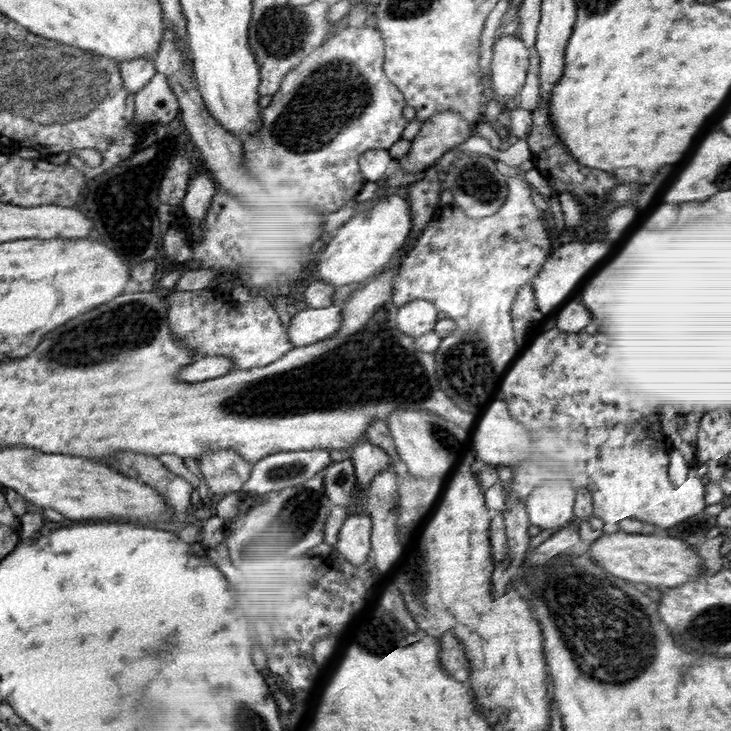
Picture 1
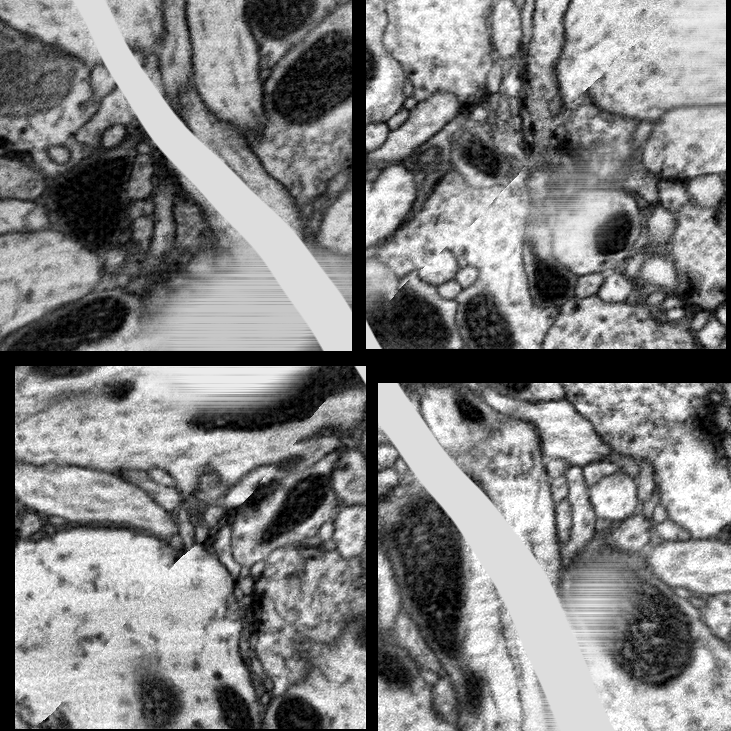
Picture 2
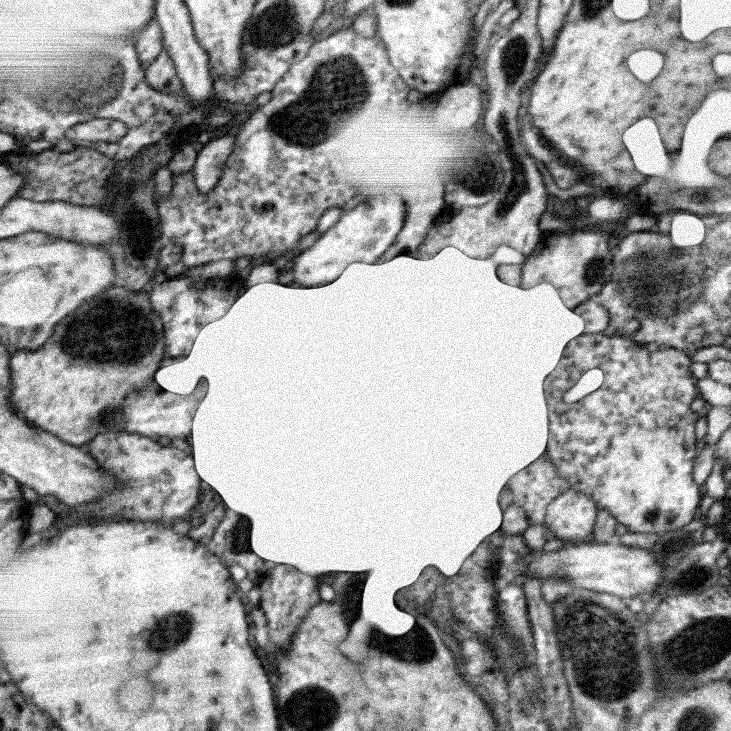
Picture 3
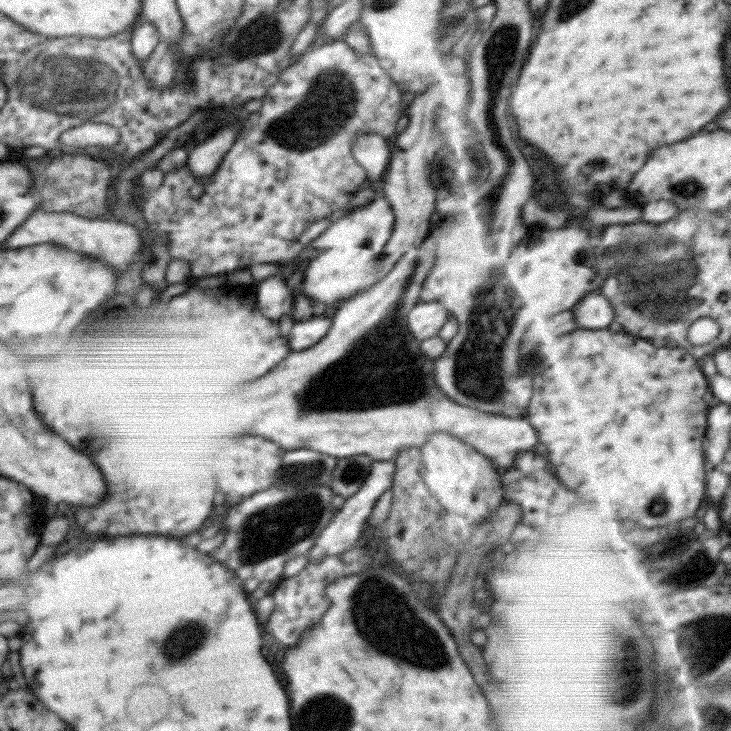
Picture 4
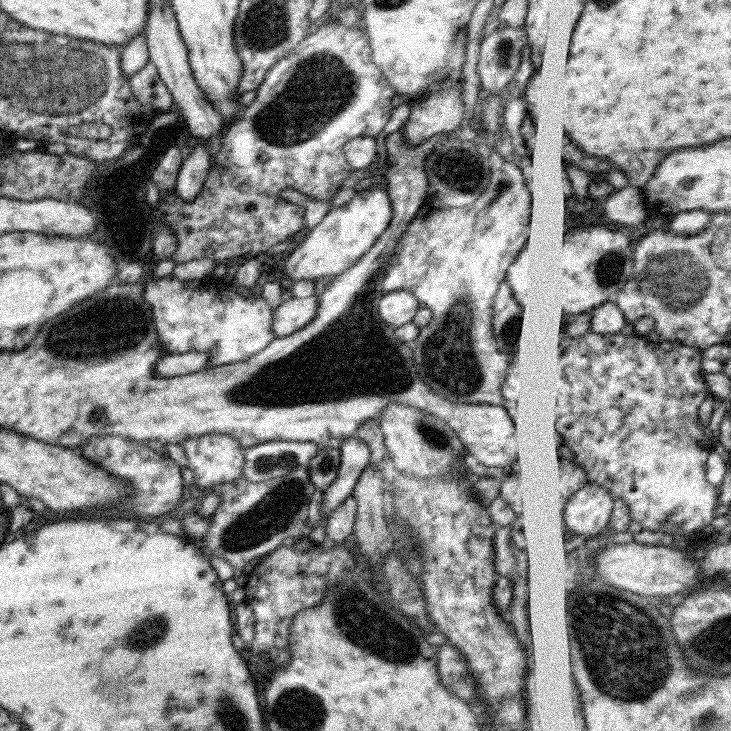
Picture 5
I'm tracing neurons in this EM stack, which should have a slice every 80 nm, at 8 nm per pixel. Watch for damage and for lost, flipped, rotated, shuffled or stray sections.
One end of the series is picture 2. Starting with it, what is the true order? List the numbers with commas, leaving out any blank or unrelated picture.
2, 1, 5, 3, 4

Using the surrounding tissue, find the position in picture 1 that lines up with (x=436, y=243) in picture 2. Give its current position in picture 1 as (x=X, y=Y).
(x=437, y=271)

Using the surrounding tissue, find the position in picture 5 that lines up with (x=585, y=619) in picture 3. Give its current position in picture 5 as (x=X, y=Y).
(x=602, y=618)

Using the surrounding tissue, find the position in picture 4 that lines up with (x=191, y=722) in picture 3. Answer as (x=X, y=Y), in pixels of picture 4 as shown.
(x=204, y=730)

